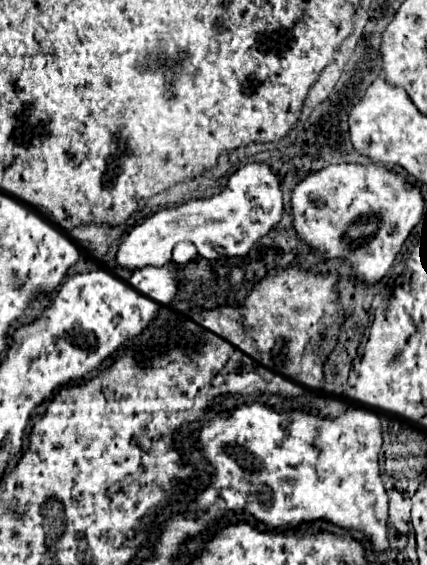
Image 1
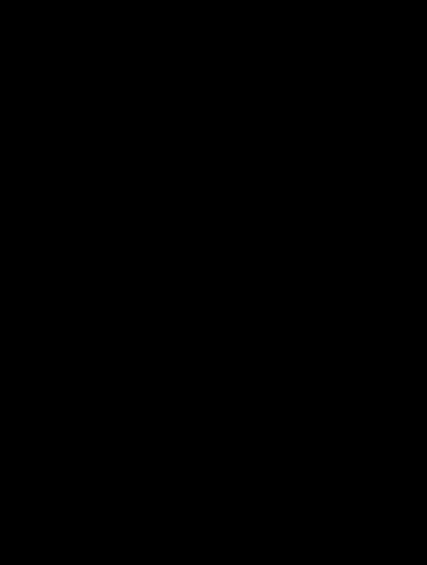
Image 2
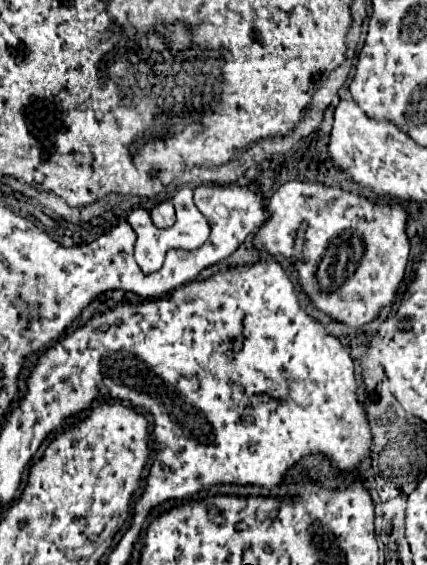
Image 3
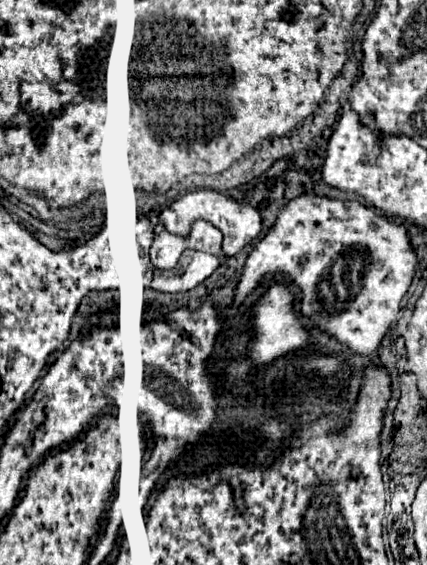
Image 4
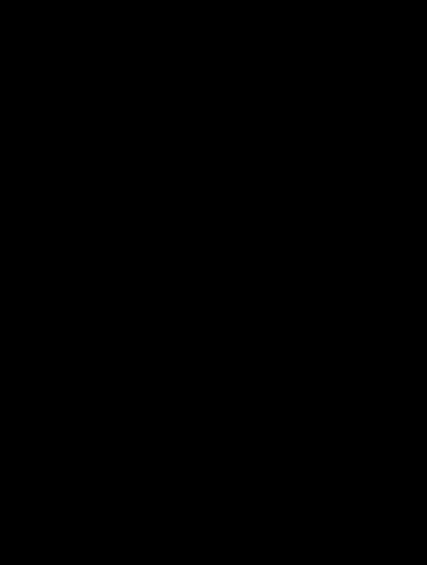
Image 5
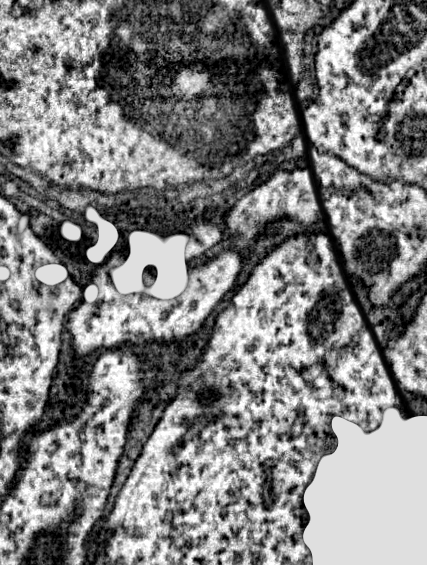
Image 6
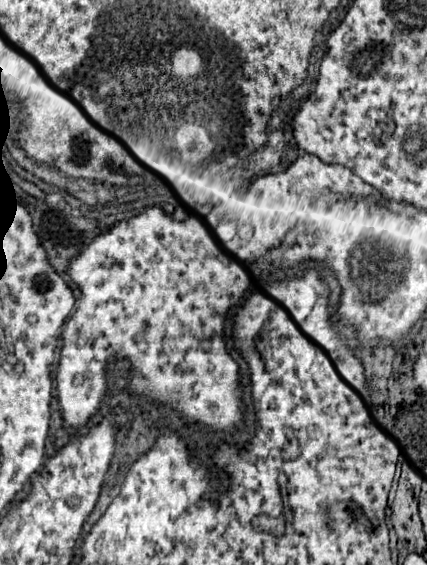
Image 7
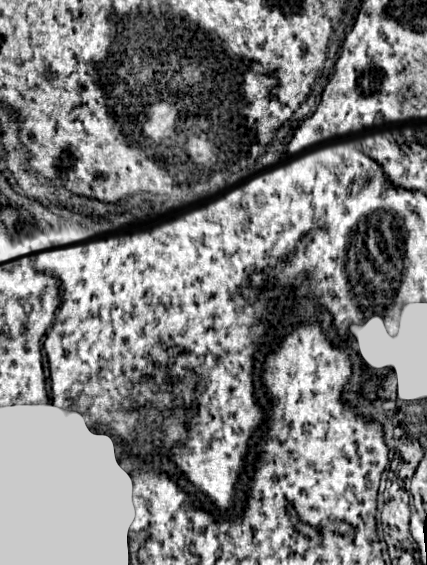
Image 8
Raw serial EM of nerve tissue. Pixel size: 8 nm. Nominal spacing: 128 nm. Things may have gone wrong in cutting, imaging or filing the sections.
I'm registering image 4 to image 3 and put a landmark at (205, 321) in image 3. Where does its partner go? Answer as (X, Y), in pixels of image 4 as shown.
(212, 321)

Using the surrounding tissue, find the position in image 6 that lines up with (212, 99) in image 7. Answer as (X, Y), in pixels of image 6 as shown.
(233, 92)

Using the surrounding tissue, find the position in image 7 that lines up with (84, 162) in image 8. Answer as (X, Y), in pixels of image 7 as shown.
(99, 141)

